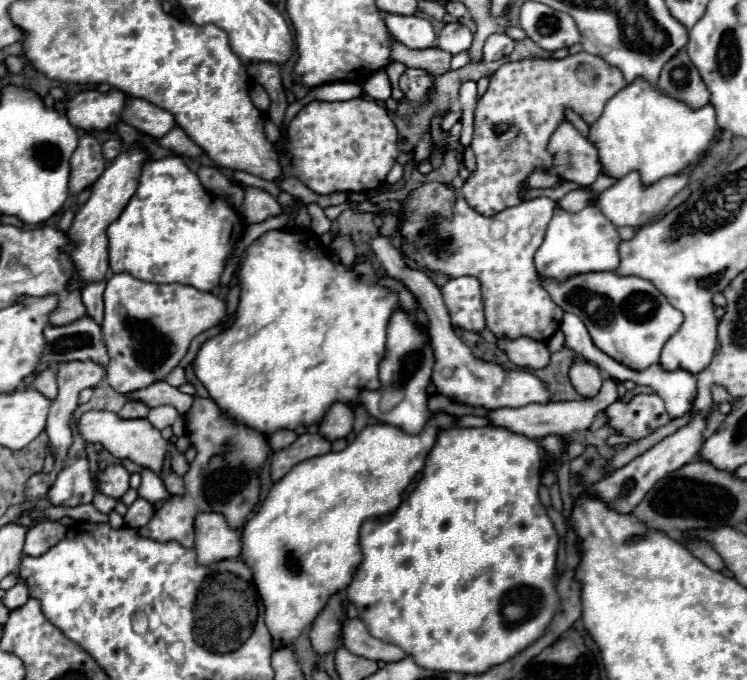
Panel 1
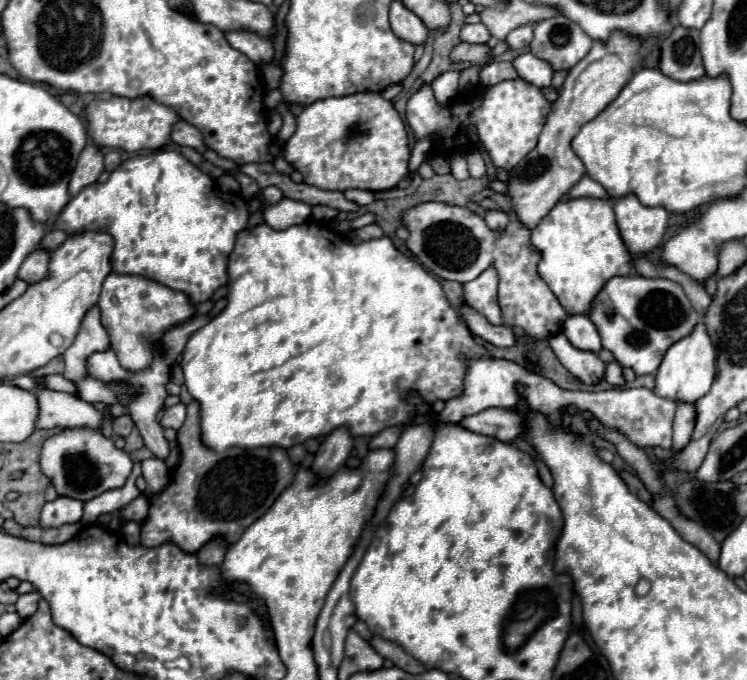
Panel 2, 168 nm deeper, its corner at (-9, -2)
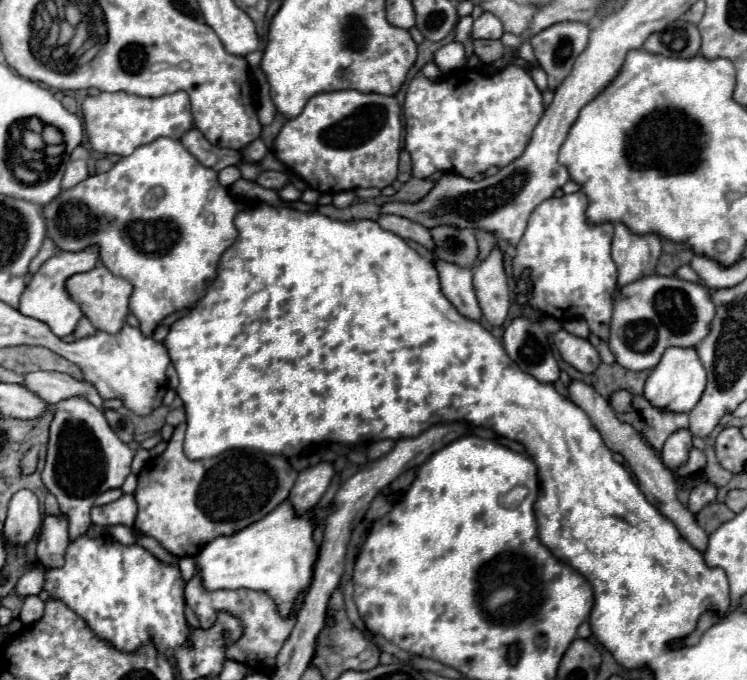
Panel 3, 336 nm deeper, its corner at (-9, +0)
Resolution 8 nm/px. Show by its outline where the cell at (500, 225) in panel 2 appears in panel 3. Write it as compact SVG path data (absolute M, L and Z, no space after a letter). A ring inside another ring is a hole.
M498 246L492 248L486 260L476 264L474 290L480 302L484 320L490 326L502 326L508 316L512 294L508 288L508 278L504 274L504 254Z

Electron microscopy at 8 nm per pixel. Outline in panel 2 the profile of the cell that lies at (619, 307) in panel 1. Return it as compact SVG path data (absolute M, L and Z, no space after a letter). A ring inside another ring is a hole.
M640 274L616 276L596 296L590 312L596 324L602 346L610 350L624 368L640 374L654 374L664 358L664 352L700 322L698 310L692 306L678 282L668 278L644 278Z

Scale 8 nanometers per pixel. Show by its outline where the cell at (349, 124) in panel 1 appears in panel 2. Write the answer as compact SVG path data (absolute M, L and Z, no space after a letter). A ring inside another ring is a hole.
M358 92L352 96L324 98L306 106L296 118L296 132L284 144L282 154L284 160L304 176L306 184L316 186L320 190L344 192L350 188L360 188L378 192L396 188L396 184L406 176L410 148L406 126L402 126L402 118L392 106L392 102L382 98L380 92Z

